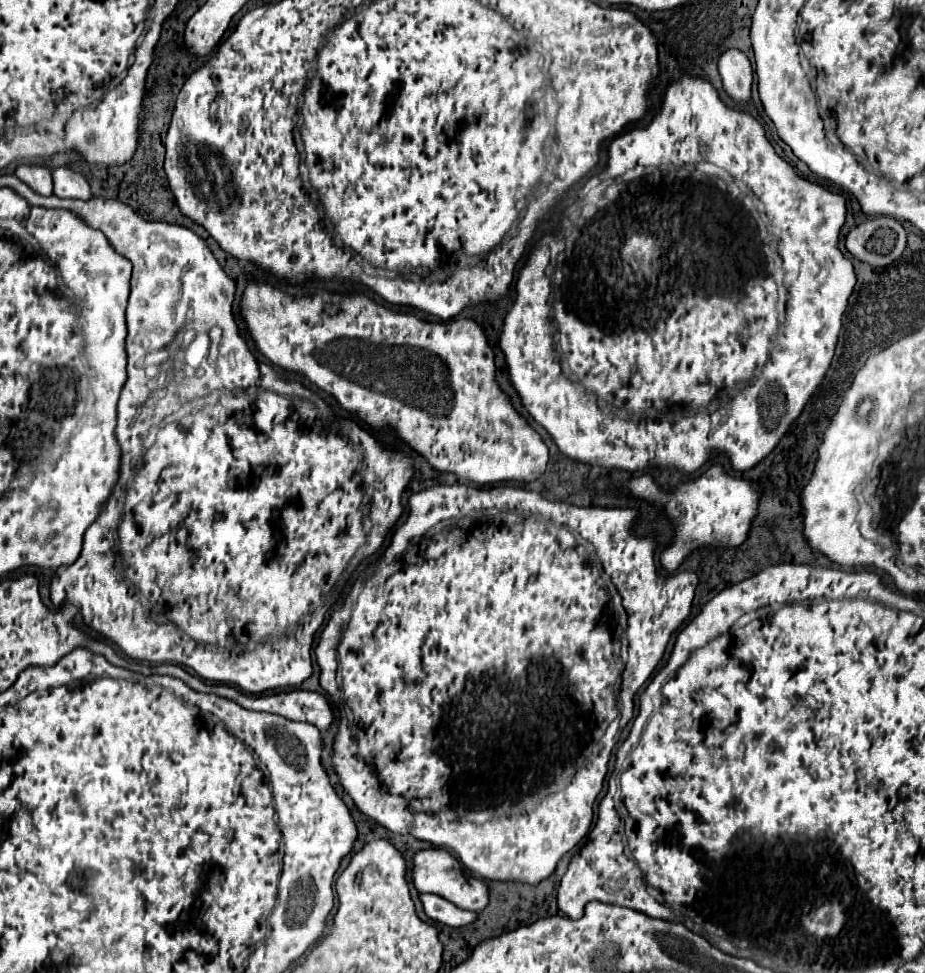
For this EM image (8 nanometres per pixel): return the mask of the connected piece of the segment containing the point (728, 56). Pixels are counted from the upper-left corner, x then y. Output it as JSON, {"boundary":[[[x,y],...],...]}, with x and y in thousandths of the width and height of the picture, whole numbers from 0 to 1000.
{"boundary":[[[786,50],[777,59],[777,75],[782,81],[782,91],[795,104],[810,104],[812,102],[812,85],[814,85],[814,71],[805,54],[799,50]]]}

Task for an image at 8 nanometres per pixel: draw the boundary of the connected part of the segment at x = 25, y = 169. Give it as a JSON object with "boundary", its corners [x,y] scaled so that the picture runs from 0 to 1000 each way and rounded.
{"boundary":[[[21,170],[16,174],[16,180],[29,188],[36,196],[44,200],[55,200],[57,198],[57,184],[55,184],[55,174],[51,170]]]}

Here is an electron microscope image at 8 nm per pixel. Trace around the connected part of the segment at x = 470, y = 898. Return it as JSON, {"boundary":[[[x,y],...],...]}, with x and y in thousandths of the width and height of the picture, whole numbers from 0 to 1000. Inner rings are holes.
{"boundary":[[[455,873],[446,879],[446,910],[453,918],[470,918],[477,920],[481,924],[485,924],[488,928],[492,928],[498,934],[507,934],[507,936],[520,936],[524,934],[526,926],[529,926],[529,918],[526,918],[526,910],[514,901],[509,901],[507,897],[503,897],[496,889],[496,885],[492,881],[488,881],[485,875],[481,873]]]}

